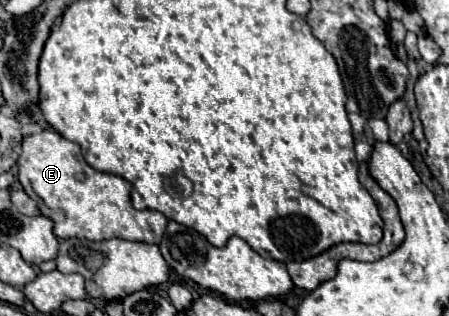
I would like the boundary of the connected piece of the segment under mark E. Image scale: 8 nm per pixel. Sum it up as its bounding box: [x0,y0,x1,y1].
[18,130,166,244]

